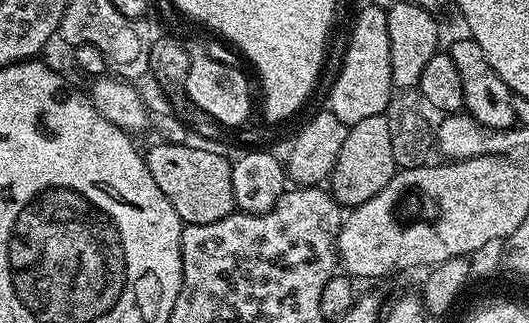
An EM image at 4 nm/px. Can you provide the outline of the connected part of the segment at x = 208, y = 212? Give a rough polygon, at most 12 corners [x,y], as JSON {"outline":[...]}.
{"outline":[[159,143],[146,166],[186,225],[236,206],[231,158]]}

